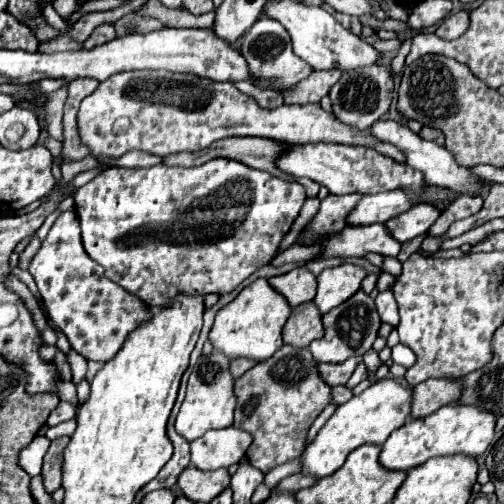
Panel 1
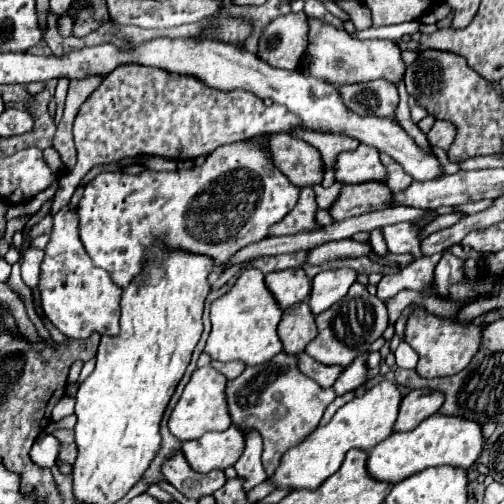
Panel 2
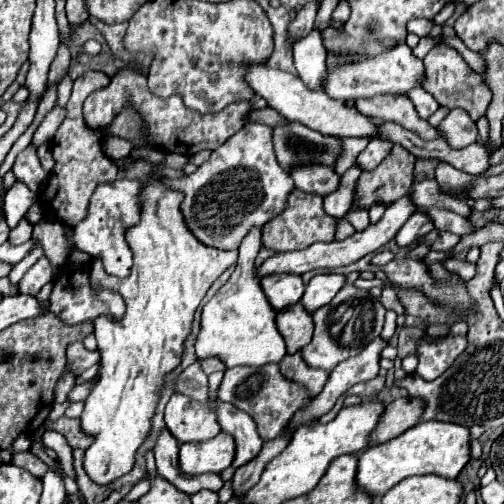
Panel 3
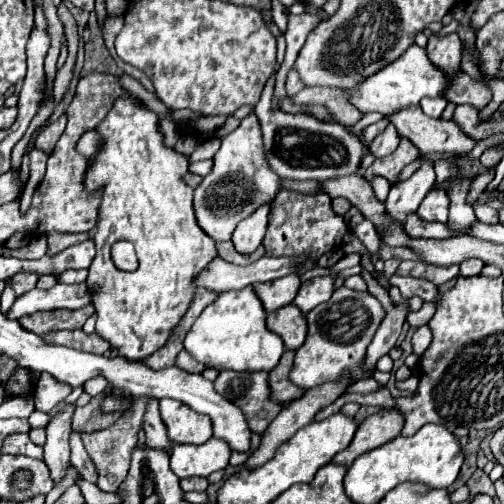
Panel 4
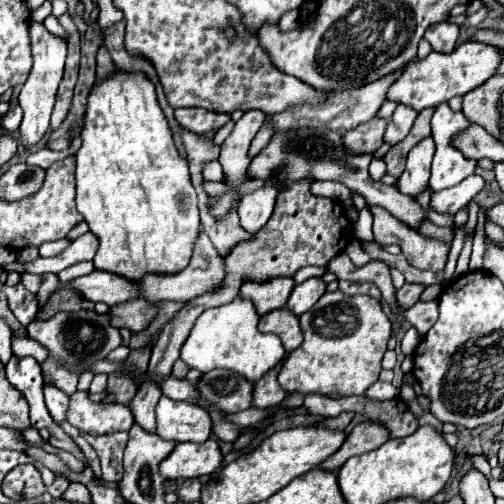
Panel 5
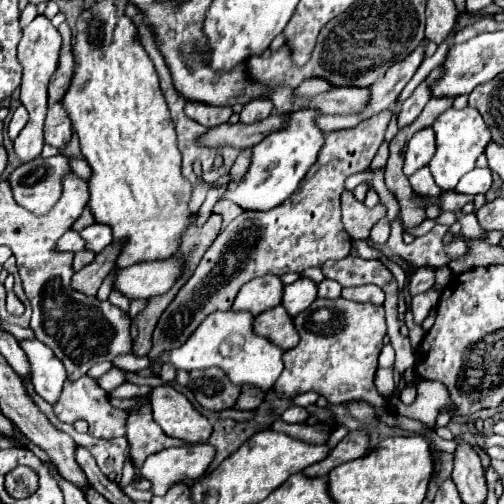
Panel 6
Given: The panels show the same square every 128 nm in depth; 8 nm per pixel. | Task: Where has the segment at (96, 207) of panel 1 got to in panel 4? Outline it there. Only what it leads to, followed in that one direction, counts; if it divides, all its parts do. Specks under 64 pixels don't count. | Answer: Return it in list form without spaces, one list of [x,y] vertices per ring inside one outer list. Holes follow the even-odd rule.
[[[248,114],[240,126],[222,138],[222,146],[214,156],[214,166],[202,184],[194,190],[194,210],[200,228],[214,240],[230,240],[236,224],[250,216],[264,202],[272,202],[280,190],[280,178],[270,170],[262,150],[260,120]],[[118,242],[112,246],[112,260],[120,270],[136,270],[136,254],[130,248],[130,242]]]

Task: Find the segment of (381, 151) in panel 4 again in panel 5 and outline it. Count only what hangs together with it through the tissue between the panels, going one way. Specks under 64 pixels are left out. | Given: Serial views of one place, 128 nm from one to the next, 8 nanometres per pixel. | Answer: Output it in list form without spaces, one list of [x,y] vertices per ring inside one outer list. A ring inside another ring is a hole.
[[[400,104],[390,118],[390,124],[384,134],[384,142],[388,142],[388,144],[400,142],[410,132],[416,116],[418,116],[418,112],[412,112],[412,108],[404,108],[404,104]]]

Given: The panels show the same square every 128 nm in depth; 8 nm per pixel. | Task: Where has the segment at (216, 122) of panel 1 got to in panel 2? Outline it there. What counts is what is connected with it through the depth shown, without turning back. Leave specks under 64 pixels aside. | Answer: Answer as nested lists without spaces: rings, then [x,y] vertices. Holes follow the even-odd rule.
[[[122,64],[112,70],[80,106],[74,122],[78,162],[66,176],[60,178],[60,188],[52,200],[50,214],[56,214],[70,202],[82,176],[96,164],[110,164],[126,156],[140,154],[192,160],[208,156],[218,146],[262,134],[290,132],[300,124],[300,118],[290,114],[284,106],[264,106],[264,102],[252,92],[222,92],[208,88],[194,76],[176,76],[160,68]]]

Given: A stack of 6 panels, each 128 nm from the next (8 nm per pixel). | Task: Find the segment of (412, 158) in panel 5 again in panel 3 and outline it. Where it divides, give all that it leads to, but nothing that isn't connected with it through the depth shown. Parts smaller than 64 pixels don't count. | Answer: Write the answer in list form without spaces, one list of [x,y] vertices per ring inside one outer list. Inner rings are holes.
[[[406,192],[400,200],[394,200],[392,204],[386,206],[386,212],[384,216],[376,222],[376,224],[370,224],[366,230],[362,232],[356,232],[354,236],[346,238],[346,240],[334,240],[334,242],[328,242],[328,244],[312,244],[304,250],[298,250],[298,252],[280,252],[280,254],[274,254],[270,256],[268,260],[264,260],[258,268],[256,268],[256,274],[262,278],[262,276],[268,276],[268,274],[276,274],[276,272],[288,272],[288,274],[304,274],[304,272],[310,272],[310,270],[318,270],[318,268],[338,268],[338,266],[348,266],[356,260],[360,260],[362,256],[366,254],[372,254],[376,250],[380,250],[382,246],[386,246],[394,236],[396,232],[402,228],[404,220],[408,220],[408,216],[412,216],[416,210],[414,206],[414,200],[412,200],[412,194]]]

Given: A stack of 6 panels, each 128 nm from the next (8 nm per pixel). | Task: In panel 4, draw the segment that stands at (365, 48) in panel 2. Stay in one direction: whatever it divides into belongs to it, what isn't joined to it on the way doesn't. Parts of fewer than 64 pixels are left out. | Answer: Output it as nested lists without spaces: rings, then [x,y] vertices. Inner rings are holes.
[[[412,44],[412,48],[408,48],[408,52],[400,56],[400,60],[394,60],[392,64],[370,76],[366,82],[356,86],[352,90],[350,102],[362,112],[382,112],[386,116],[392,116],[394,112],[400,112],[400,108],[418,106],[422,98],[442,96],[448,90],[448,84],[452,84],[452,76],[442,68],[434,68],[434,64],[428,60],[426,48]]]

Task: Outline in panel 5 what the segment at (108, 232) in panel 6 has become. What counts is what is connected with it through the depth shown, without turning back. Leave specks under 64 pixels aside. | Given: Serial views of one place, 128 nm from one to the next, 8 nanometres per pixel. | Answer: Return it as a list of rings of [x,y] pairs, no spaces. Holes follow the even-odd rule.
[[[86,232],[82,234],[80,238],[76,238],[70,248],[66,248],[62,254],[54,256],[54,258],[36,258],[34,262],[30,264],[20,264],[20,262],[12,262],[12,264],[6,264],[4,270],[6,272],[32,272],[32,274],[44,274],[44,272],[54,272],[58,274],[60,270],[76,264],[76,262],[82,262],[82,260],[92,260],[94,254],[96,254],[96,248],[100,246],[100,240],[96,240],[96,236],[92,236],[92,232]]]

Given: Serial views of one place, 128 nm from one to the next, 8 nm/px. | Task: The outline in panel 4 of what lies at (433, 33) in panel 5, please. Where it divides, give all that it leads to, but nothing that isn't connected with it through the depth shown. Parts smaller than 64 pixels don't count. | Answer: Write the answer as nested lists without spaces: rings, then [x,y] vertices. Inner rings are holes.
[[[452,32],[448,36],[430,34],[426,50],[428,50],[428,58],[432,60],[432,64],[436,64],[438,68],[444,68],[446,72],[454,72],[462,58],[460,56],[460,38],[456,32]]]

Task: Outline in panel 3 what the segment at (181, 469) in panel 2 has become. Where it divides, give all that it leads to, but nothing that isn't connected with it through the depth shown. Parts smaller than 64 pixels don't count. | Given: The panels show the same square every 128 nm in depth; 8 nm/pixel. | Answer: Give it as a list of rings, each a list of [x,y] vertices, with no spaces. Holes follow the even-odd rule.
[[[162,430],[158,434],[157,442],[154,444],[154,456],[156,456],[156,470],[160,472],[160,476],[170,480],[176,488],[180,488],[186,494],[194,494],[202,488],[218,492],[224,484],[218,474],[200,474],[188,478],[178,470],[178,448],[178,441],[168,430]]]

